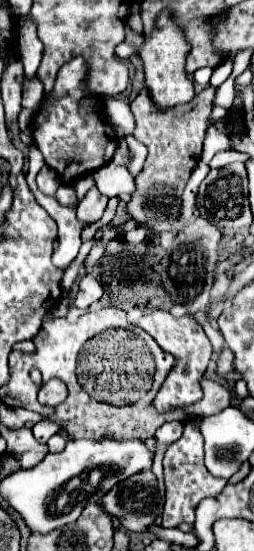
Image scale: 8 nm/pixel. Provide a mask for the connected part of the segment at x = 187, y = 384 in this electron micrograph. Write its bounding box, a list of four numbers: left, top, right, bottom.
[139,311,213,413]

